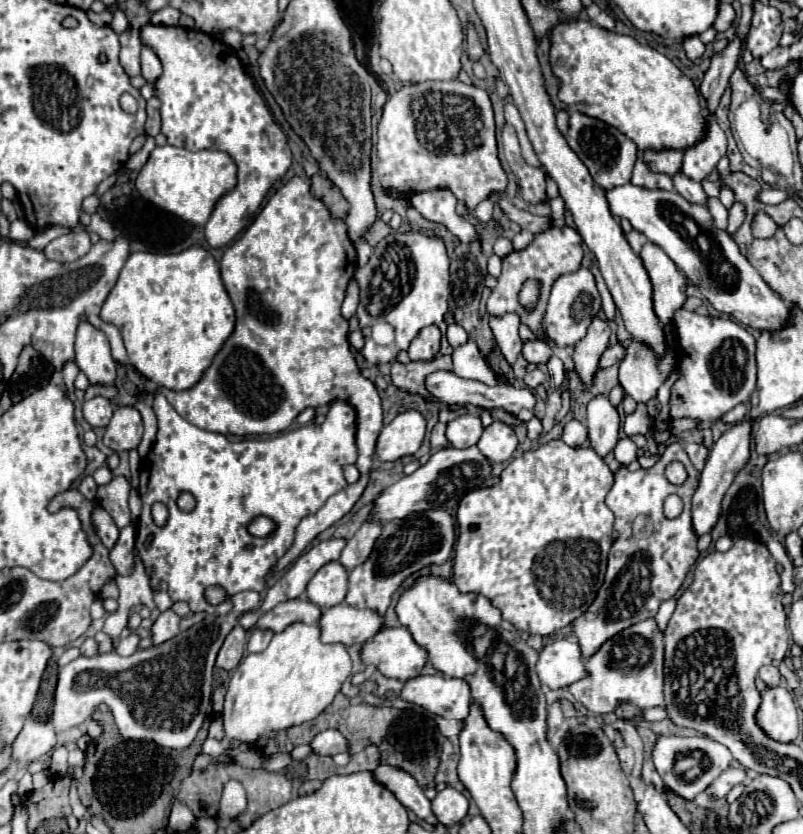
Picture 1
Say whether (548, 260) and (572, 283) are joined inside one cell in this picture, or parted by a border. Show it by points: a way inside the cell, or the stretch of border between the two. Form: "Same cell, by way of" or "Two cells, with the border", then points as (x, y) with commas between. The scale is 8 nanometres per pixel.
Two cells, with the border (543, 334), (541, 322), (556, 279), (582, 268)

